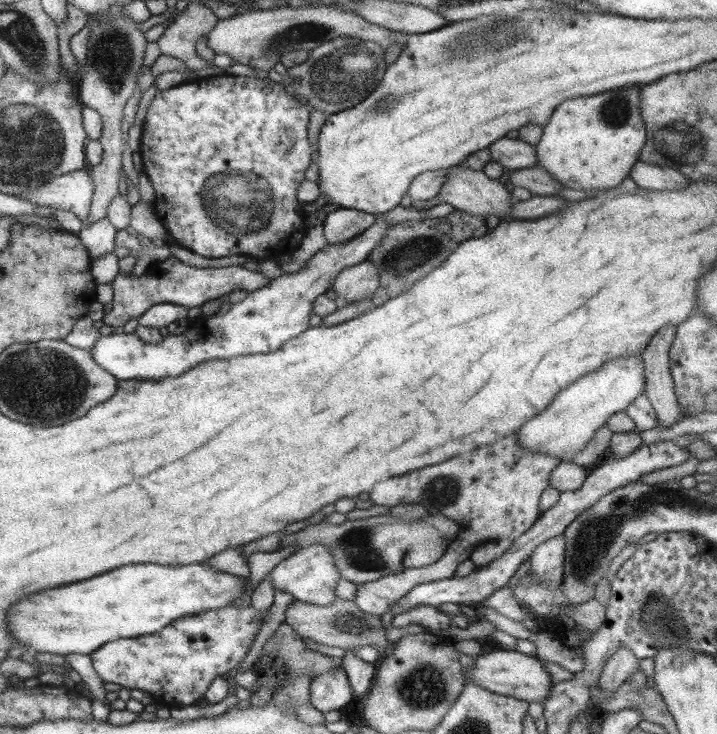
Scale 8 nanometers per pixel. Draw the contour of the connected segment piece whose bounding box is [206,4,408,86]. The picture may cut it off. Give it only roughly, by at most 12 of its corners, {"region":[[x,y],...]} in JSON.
{"region":[[336,5],[278,6],[219,19],[215,54],[265,70],[343,36],[402,51],[407,35]]}

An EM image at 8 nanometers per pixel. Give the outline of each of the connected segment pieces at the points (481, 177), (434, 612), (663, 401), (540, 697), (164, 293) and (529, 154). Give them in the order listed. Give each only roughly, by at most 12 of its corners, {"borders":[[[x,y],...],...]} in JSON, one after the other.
{"borders":[[[465,163],[450,168],[430,204],[512,221],[509,185]],[[420,604],[393,619],[394,628],[422,625],[430,632],[452,626],[440,608]],[[676,325],[664,326],[641,354],[656,423],[683,417],[670,373]],[[515,649],[484,652],[463,670],[496,694],[544,702],[552,676]],[[176,258],[142,276],[119,272],[112,310],[121,328],[155,304],[190,309],[271,280],[240,265],[204,269]],[[503,137],[490,147],[490,160],[505,169],[536,167],[536,148]]]}

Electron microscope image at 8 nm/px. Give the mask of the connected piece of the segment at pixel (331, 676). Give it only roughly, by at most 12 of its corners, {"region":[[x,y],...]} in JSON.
{"region":[[340,664],[312,678],[311,703],[324,714],[354,698]]}

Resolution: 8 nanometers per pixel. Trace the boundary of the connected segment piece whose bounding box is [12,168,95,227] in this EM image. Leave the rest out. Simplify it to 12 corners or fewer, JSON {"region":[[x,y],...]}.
{"region":[[85,168],[12,195],[70,210],[88,227],[94,182]]}

